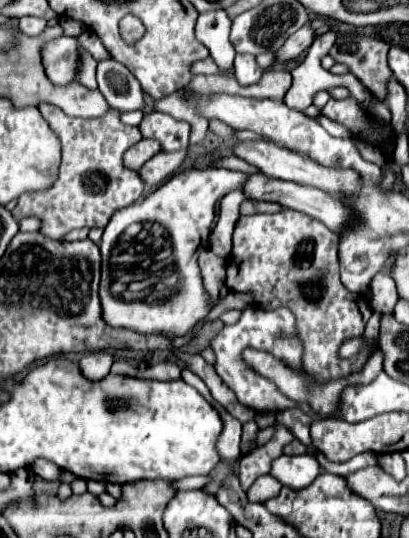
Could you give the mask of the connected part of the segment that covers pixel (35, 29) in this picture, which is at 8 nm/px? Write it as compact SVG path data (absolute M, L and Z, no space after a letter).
M25 16L25 18L19 18L19 30L27 36L37 36L45 30L47 22L45 18L33 18L33 16Z

